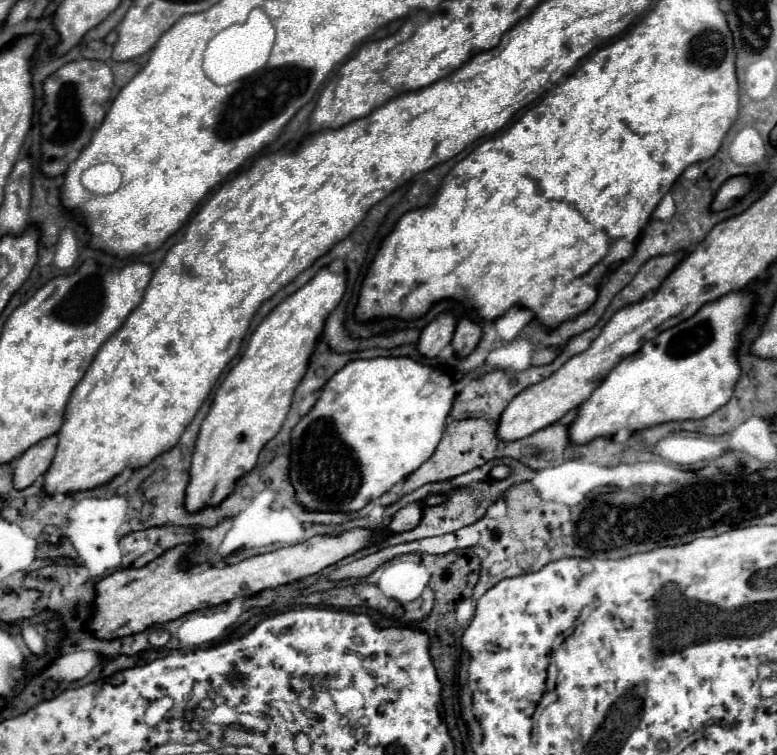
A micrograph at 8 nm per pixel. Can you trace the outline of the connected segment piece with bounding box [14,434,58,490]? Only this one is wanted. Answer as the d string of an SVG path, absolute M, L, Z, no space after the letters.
M52 434L30 446L18 460L14 460L14 486L18 490L32 486L38 476L42 476L50 468L52 458L56 454L56 444L58 436Z

